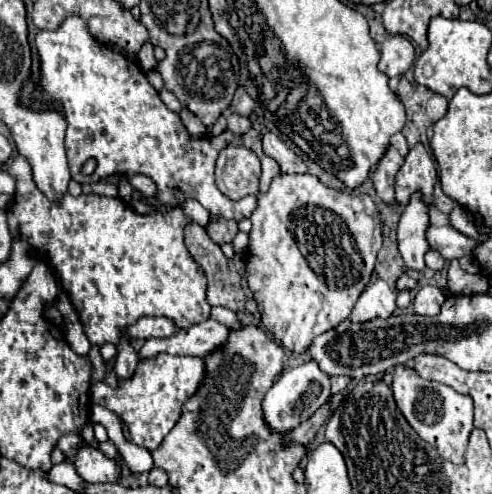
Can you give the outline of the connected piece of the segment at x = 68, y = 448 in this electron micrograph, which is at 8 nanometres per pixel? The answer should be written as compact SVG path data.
M67 433L65 437L61 437L59 439L59 443L57 443L57 447L67 455L67 459L73 459L75 457L75 445L79 443L79 435L77 433Z

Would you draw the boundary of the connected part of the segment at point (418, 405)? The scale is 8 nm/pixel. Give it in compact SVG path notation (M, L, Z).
M397 367L393 377L395 379L391 389L395 393L397 407L401 409L409 425L419 433L421 439L433 445L443 459L451 463L461 463L469 433L473 431L473 399L469 395L457 393L449 385L437 381L423 381L415 375L413 369L407 367Z

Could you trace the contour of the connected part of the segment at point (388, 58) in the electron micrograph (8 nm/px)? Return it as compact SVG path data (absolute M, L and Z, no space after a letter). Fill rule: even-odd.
M393 35L387 37L381 43L381 61L379 61L379 71L385 73L387 77L403 75L415 59L415 49L411 41L403 35Z

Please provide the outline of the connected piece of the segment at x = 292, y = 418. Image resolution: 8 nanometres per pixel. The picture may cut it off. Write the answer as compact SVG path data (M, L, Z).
M307 361L295 369L287 369L279 375L279 379L273 383L273 387L267 391L267 395L263 399L265 425L273 433L285 435L291 429L295 429L297 425L301 425L301 421L305 421L305 417L311 417L321 405L325 405L329 401L329 397L331 397L329 375L325 375L315 361Z

